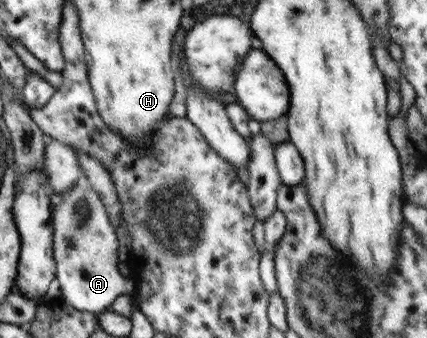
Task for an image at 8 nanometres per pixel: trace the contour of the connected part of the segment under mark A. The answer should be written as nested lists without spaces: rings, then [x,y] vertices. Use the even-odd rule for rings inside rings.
[[[82,170],[82,177],[80,180],[78,180],[77,184],[74,184],[72,188],[69,190],[66,190],[66,192],[57,192],[61,194],[61,197],[59,198],[59,201],[61,198],[63,198],[63,201],[56,205],[53,202],[52,207],[52,219],[53,219],[53,228],[54,228],[54,245],[53,245],[53,254],[54,254],[54,260],[56,263],[56,281],[60,285],[60,293],[61,298],[60,301],[66,302],[68,305],[71,305],[71,307],[80,310],[81,312],[89,312],[89,313],[101,313],[113,305],[113,302],[115,299],[117,299],[120,295],[133,295],[135,293],[135,290],[137,289],[137,283],[133,279],[133,277],[124,278],[121,276],[118,270],[118,256],[117,256],[117,248],[118,248],[118,241],[117,241],[117,234],[115,233],[115,229],[113,228],[113,225],[111,225],[109,221],[109,217],[107,215],[107,212],[105,211],[105,206],[103,205],[103,202],[101,201],[101,198],[99,195],[97,195],[97,192],[91,189],[91,185],[89,185],[89,181],[87,179],[87,176],[84,174],[84,171]]]

